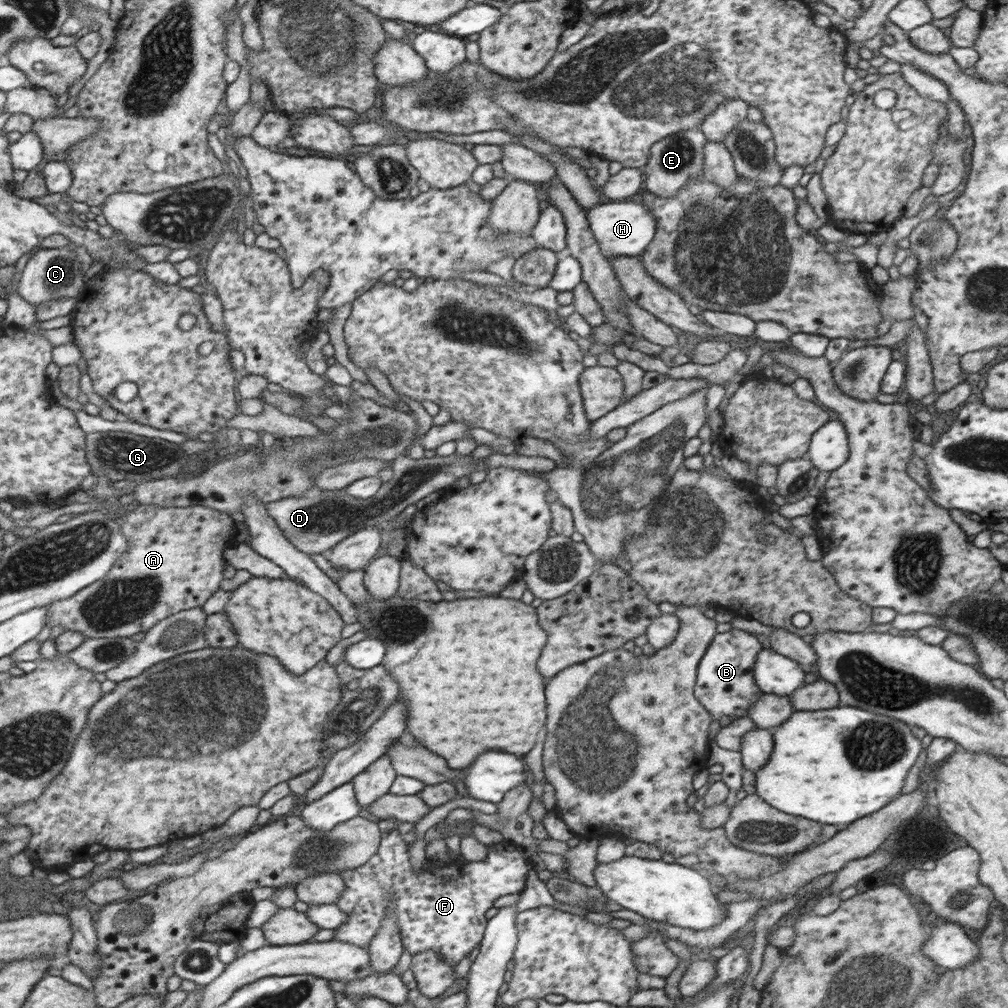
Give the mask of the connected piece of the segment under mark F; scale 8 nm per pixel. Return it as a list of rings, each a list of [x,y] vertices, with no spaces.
[[[391,829],[390,831],[381,832],[381,834],[382,840],[378,850],[365,864],[362,864],[362,867],[358,866],[354,869],[342,869],[342,874],[340,874],[342,880],[344,880],[344,889],[342,889],[342,895],[336,899],[335,905],[340,908],[344,914],[346,914],[346,923],[340,923],[340,926],[334,929],[333,939],[338,940],[338,942],[356,944],[356,946],[360,946],[360,948],[367,948],[370,944],[370,940],[376,936],[376,932],[378,928],[380,928],[382,920],[386,918],[386,904],[394,904],[394,916],[396,916],[396,922],[398,922],[398,928],[400,928],[401,943],[403,944],[403,947],[406,948],[406,950],[408,950],[408,952],[410,952],[412,955],[418,954],[418,952],[424,952],[426,950],[434,950],[434,952],[438,952],[438,954],[442,956],[442,960],[446,960],[448,964],[452,964],[452,966],[455,967],[460,960],[462,960],[462,958],[466,958],[466,956],[469,956],[470,952],[472,952],[474,948],[478,948],[478,946],[480,946],[484,936],[486,924],[488,924],[486,912],[488,912],[488,910],[494,906],[494,900],[498,900],[500,896],[506,896],[506,894],[516,894],[524,890],[528,873],[533,867],[531,860],[524,858],[520,851],[516,849],[514,842],[509,840],[508,844],[496,843],[496,846],[490,845],[487,856],[478,862],[463,860],[462,864],[459,866],[454,866],[454,864],[450,864],[450,866],[440,866],[435,862],[426,860],[422,869],[418,870],[418,872],[414,872],[414,868],[412,868],[412,862],[410,862],[410,854],[408,853],[409,844],[406,843],[404,838],[402,838],[400,832],[397,829]]]

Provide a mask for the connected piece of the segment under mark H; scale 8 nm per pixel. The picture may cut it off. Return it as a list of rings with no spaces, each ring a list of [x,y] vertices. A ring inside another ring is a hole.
[[[622,201],[600,203],[584,210],[588,218],[588,226],[599,245],[601,254],[607,259],[617,257],[639,257],[645,252],[657,230],[656,218],[642,203]]]

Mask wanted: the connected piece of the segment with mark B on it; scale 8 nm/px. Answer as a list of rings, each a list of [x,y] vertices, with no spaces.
[[[734,628],[723,633],[717,632],[714,636],[698,664],[694,695],[716,721],[724,716],[746,716],[750,705],[758,700],[758,697],[762,697],[754,678],[754,664],[762,650],[762,644],[756,636],[744,630]]]

